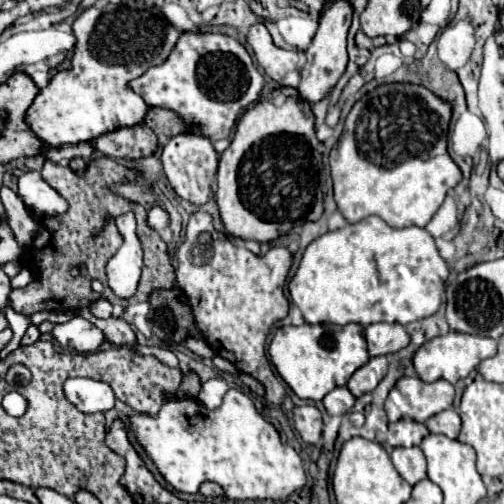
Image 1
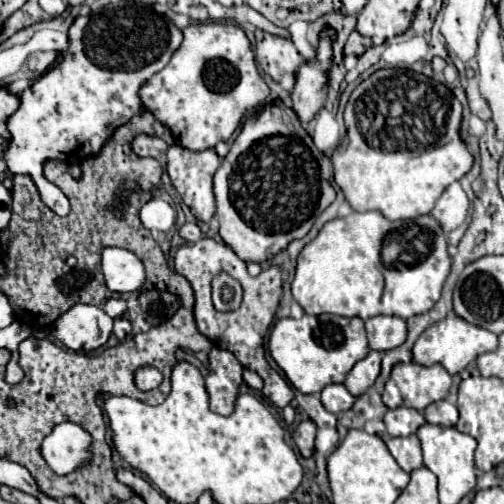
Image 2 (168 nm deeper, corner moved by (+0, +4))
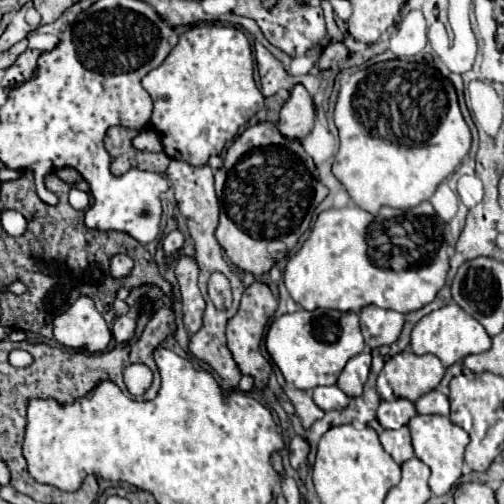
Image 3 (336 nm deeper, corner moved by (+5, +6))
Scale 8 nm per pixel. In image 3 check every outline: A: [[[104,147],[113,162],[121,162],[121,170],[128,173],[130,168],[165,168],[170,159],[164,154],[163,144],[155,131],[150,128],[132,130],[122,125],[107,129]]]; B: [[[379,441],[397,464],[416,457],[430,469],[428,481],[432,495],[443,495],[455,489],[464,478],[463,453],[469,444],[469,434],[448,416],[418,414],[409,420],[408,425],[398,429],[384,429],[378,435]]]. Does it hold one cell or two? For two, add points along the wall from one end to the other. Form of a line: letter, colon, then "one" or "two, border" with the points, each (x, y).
A: two, border (142, 130), (131, 141), (132, 144), (137, 149), (144, 151), (162, 152)
B: two, border (408, 425), (411, 441), (415, 456)

